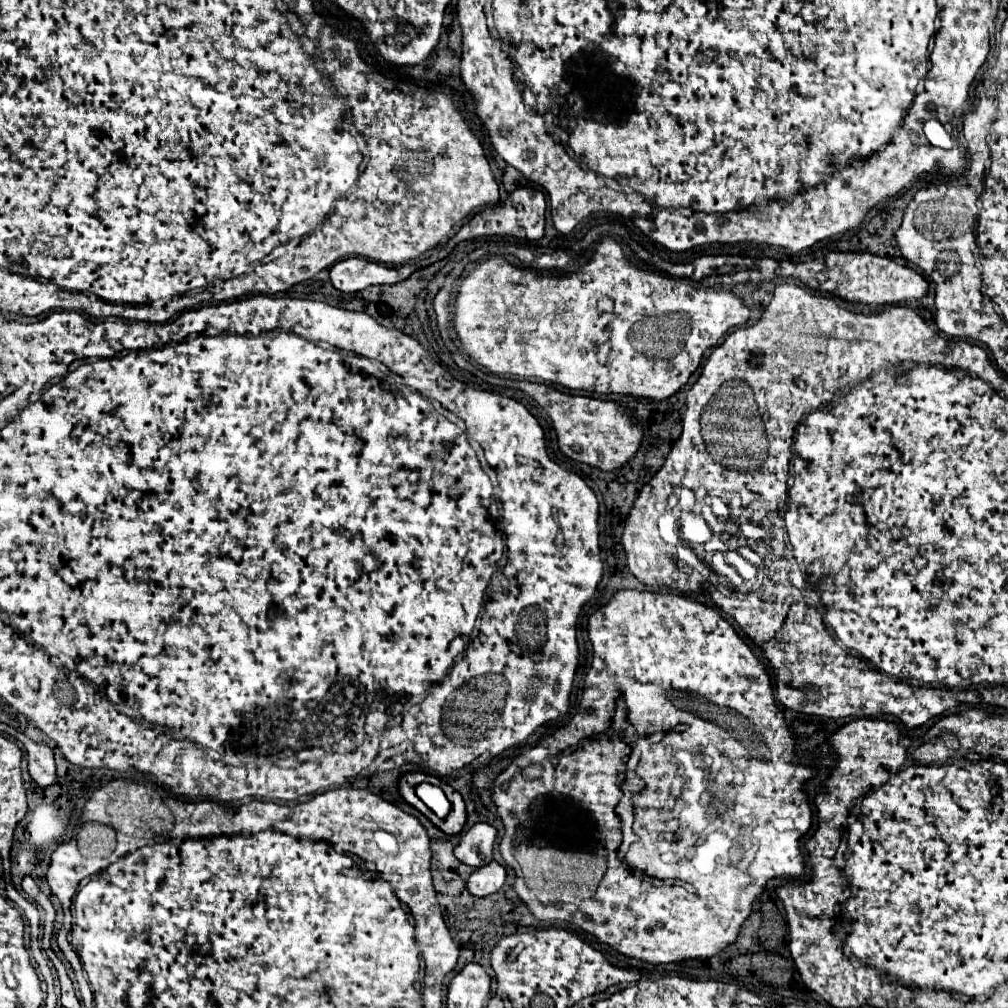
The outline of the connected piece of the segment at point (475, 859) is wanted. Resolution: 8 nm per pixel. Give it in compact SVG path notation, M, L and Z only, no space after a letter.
M475 823L457 843L455 857L469 865L481 867L493 859L493 843L497 837L497 829L487 823Z

